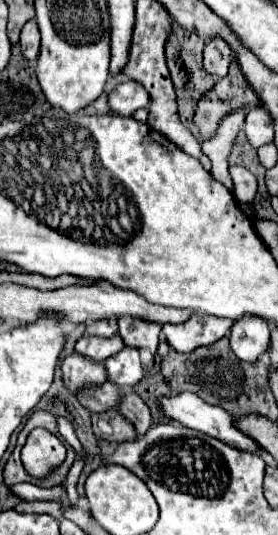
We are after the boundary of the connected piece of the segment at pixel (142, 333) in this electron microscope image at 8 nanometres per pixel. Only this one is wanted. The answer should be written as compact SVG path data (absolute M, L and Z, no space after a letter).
M129 315L119 319L119 335L129 347L149 347L151 353L155 353L159 345L159 333L161 325L157 323L141 323L141 319L129 319Z

